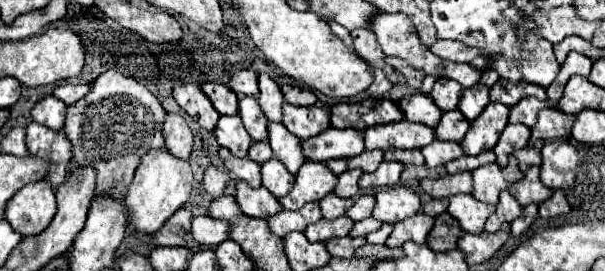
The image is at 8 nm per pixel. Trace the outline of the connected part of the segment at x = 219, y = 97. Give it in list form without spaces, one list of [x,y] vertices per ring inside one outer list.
[[[205,82],[201,88],[211,98],[219,114],[237,114],[237,96],[229,86],[217,82]]]

